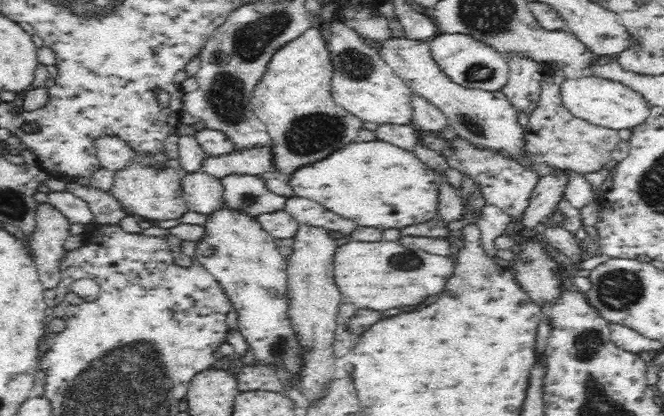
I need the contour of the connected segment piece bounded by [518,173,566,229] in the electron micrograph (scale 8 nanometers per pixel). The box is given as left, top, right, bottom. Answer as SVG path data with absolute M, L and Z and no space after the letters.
M557 173L554 175L546 175L542 177L540 182L537 182L536 187L530 192L528 202L526 202L526 208L522 208L522 214L520 214L520 222L526 229L534 228L538 222L550 214L550 210L557 205L565 190L566 175L560 175Z

